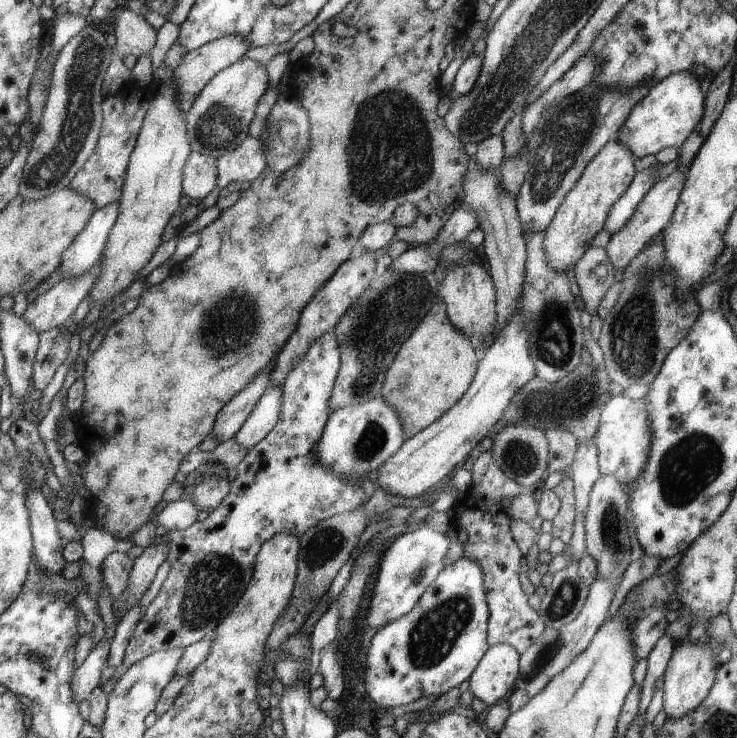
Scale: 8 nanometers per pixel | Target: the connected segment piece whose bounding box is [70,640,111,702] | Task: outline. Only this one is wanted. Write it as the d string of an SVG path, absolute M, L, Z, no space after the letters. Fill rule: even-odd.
M101 640L99 644L96 644L96 648L88 654L80 668L75 670L72 682L70 682L70 689L72 698L76 698L76 702L86 701L92 690L100 687L102 668L106 666L110 644L111 641Z

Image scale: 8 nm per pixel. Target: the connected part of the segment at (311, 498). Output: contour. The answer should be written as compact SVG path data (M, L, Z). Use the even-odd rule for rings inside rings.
M331 330L322 334L310 350L302 356L298 366L290 370L282 386L282 406L278 424L253 446L244 460L236 466L237 476L231 482L232 489L225 500L218 504L208 517L196 521L184 530L163 532L168 538L168 558L171 570L164 580L158 594L146 608L146 613L135 626L132 638L128 641L122 666L124 670L135 662L141 661L154 652L166 652L175 648L188 648L213 631L228 617L253 578L254 563L261 552L262 544L269 541L275 534L288 532L300 538L312 526L320 524L335 514L352 512L365 504L364 489L342 480L332 474L322 462L314 456L314 446L318 445L330 408L328 400L332 394L334 382L341 370L341 349L337 335Z

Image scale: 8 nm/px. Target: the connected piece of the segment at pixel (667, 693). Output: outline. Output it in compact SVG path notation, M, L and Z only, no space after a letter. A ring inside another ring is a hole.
M676 642L670 657L666 672L662 678L663 706L666 718L678 720L696 710L709 696L710 689L714 686L716 668L720 666L718 658L714 656L713 646L702 646L696 642Z

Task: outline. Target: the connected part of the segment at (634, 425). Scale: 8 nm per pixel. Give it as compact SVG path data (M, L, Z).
M622 393L610 399L601 414L601 426L597 434L594 434L593 442L599 452L600 474L617 476L626 486L634 484L643 473L652 446L652 430L648 426L646 399L635 400Z

